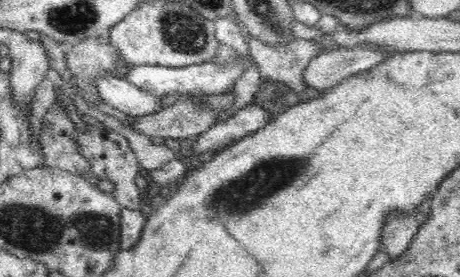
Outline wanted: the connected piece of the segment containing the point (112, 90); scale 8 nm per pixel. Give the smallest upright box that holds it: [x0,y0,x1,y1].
[95,76,163,116]

